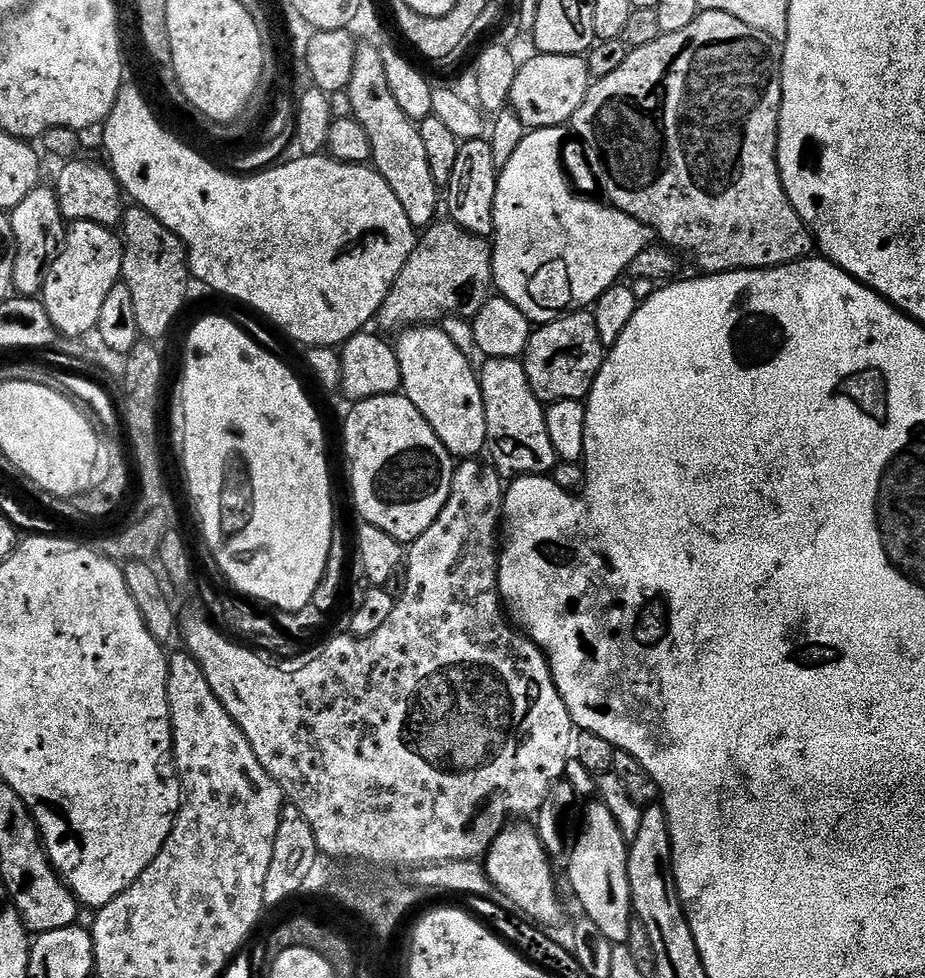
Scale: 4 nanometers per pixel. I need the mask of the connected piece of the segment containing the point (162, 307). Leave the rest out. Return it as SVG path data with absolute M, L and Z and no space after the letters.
M129 207L124 213L123 228L122 283L130 286L130 294L134 297L134 318L138 318L141 337L148 342L160 342L171 330L172 323L175 322L176 315L183 310L184 299L188 296L188 254L184 243L145 208Z

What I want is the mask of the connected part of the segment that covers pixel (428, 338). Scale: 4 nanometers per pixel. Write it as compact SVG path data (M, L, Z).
M440 326L405 328L395 341L396 357L400 367L403 395L430 422L434 434L454 458L476 458L485 451L488 442L486 410L480 389L477 369L450 342Z

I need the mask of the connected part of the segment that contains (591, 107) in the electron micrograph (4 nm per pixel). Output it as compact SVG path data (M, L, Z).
M718 10L701 11L700 16L694 18L690 26L686 26L686 30L663 33L654 42L650 42L650 46L631 49L626 62L622 62L622 66L618 66L614 74L606 74L606 78L596 80L589 87L582 106L578 106L578 110L572 115L570 128L580 138L586 153L587 167L592 167L601 190L605 192L603 195L607 203L653 229L659 239L661 236L665 240L661 241L669 249L692 256L701 273L743 272L746 268L781 268L783 264L805 259L811 253L808 251L813 251L814 248L808 225L794 210L778 170L776 139L781 102L782 48L778 41L762 30L754 30L754 26L746 26L746 22L728 13Z

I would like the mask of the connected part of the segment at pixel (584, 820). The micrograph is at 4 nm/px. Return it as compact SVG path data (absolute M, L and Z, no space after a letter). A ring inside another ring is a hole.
M592 802L580 820L576 841L571 841L568 858L568 884L584 907L583 915L598 926L598 930L615 946L627 945L630 938L630 922L634 919L632 891L628 877L628 849L624 835L618 830L614 816L606 806Z

